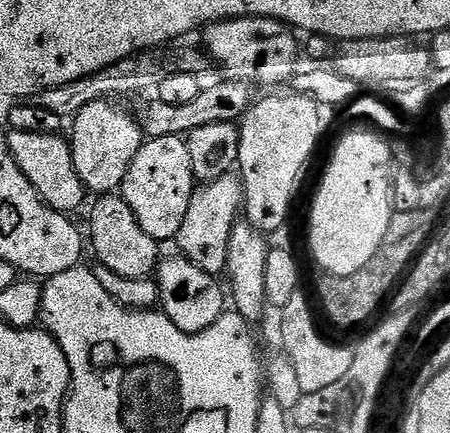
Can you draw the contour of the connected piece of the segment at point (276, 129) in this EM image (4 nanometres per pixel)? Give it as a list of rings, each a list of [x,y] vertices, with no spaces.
[[[287,92],[273,94],[262,102],[254,101],[240,119],[237,166],[243,191],[243,218],[266,236],[272,235],[272,230],[279,229],[289,218],[309,157],[316,152],[321,138],[320,113],[318,104],[311,98]]]

